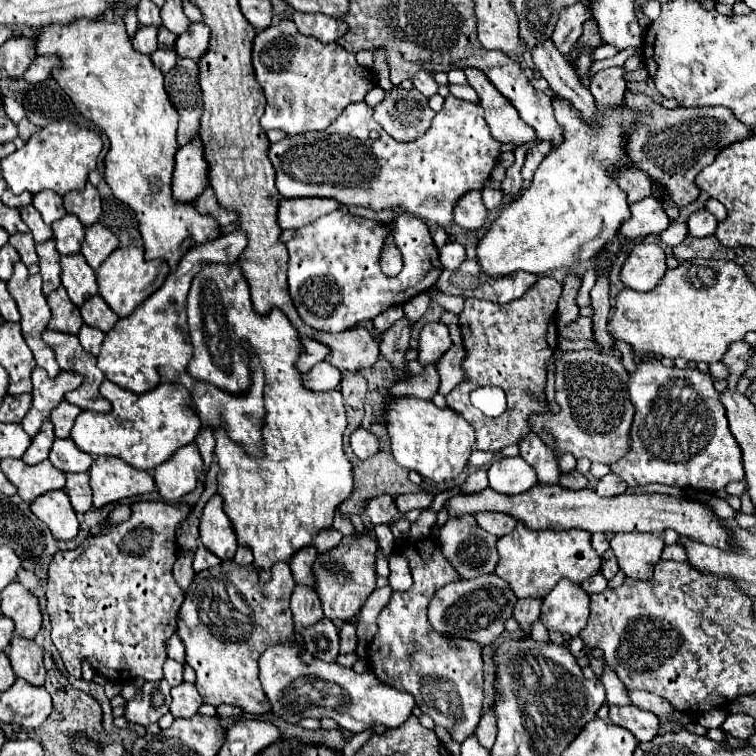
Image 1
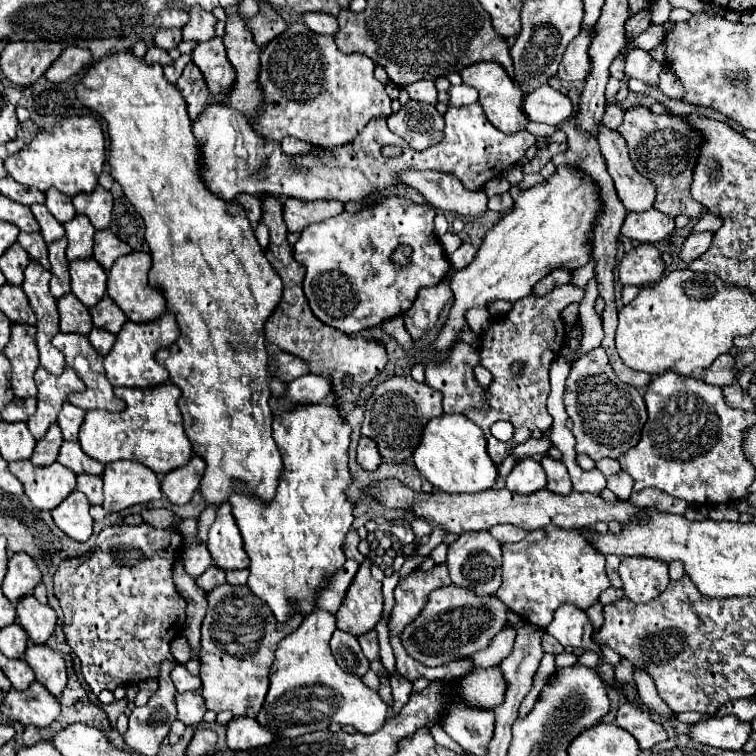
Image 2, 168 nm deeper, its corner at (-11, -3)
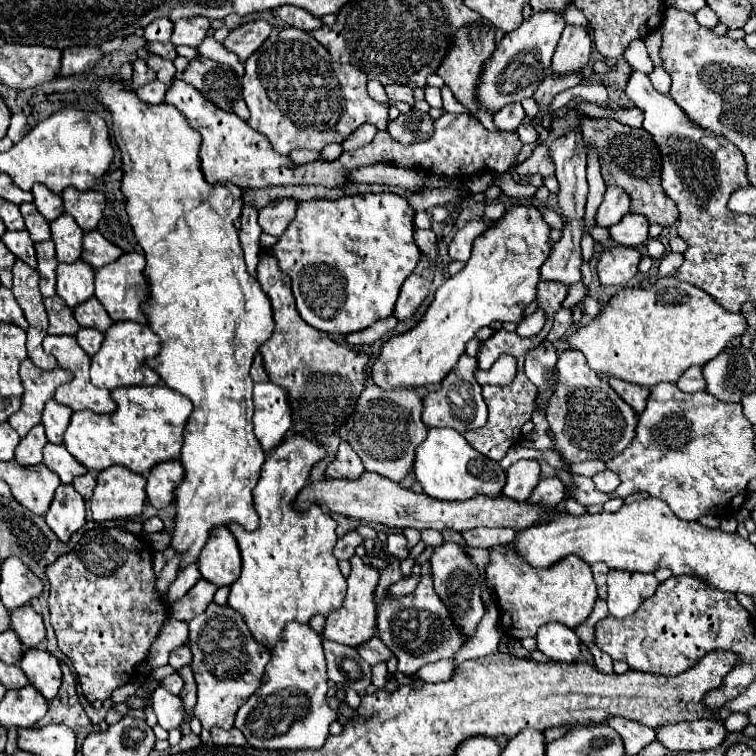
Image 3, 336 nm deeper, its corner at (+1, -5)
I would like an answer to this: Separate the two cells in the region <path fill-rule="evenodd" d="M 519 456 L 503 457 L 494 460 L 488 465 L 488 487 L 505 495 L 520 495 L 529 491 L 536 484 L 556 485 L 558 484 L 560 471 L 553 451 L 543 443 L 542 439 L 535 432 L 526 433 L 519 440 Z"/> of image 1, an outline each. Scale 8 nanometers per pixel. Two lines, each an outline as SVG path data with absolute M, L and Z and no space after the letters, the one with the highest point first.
M535 432L526 433L519 440L519 456L535 469L538 484L558 484L560 471L553 451L543 443Z
M520 456L495 459L487 475L488 487L505 495L520 495L538 484L535 469Z

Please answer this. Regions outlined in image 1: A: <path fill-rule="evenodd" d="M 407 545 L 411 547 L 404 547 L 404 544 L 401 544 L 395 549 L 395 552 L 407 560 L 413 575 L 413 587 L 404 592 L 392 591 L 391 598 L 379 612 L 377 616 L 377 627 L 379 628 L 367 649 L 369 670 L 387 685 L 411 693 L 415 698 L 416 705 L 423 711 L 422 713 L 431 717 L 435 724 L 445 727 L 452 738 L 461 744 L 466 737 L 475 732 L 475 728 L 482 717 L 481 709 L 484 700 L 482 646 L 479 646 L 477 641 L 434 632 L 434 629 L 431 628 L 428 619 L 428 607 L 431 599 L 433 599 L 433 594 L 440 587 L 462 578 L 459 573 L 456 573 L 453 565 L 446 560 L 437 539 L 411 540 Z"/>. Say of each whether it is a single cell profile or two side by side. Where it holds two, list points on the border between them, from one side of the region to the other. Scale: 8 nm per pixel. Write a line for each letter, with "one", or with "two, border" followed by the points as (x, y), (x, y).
A: one

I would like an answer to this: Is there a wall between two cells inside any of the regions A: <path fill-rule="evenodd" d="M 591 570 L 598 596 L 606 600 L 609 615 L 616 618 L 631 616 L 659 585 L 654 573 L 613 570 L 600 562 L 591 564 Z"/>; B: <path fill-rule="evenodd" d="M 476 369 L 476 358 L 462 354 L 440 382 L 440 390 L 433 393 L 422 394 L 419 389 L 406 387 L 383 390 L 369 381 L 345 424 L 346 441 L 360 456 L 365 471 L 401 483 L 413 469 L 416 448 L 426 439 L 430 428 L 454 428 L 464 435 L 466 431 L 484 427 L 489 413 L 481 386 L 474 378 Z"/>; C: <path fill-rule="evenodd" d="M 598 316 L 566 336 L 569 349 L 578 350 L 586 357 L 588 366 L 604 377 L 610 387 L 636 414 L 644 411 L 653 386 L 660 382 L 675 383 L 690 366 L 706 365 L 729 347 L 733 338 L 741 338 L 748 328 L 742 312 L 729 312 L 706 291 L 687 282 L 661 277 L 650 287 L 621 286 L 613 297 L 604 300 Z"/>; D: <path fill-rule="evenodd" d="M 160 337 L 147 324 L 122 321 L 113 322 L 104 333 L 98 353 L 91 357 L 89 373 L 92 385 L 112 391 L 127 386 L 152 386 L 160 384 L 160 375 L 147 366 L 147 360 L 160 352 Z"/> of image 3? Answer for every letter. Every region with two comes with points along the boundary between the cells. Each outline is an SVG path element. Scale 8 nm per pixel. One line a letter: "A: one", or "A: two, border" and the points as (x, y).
A: two, border (611, 569), (606, 574), (606, 598)
B: two, border (422, 394), (421, 419), (428, 429)
C: two, border (603, 376), (607, 374), (614, 375), (626, 381), (646, 385), (650, 388)
D: one

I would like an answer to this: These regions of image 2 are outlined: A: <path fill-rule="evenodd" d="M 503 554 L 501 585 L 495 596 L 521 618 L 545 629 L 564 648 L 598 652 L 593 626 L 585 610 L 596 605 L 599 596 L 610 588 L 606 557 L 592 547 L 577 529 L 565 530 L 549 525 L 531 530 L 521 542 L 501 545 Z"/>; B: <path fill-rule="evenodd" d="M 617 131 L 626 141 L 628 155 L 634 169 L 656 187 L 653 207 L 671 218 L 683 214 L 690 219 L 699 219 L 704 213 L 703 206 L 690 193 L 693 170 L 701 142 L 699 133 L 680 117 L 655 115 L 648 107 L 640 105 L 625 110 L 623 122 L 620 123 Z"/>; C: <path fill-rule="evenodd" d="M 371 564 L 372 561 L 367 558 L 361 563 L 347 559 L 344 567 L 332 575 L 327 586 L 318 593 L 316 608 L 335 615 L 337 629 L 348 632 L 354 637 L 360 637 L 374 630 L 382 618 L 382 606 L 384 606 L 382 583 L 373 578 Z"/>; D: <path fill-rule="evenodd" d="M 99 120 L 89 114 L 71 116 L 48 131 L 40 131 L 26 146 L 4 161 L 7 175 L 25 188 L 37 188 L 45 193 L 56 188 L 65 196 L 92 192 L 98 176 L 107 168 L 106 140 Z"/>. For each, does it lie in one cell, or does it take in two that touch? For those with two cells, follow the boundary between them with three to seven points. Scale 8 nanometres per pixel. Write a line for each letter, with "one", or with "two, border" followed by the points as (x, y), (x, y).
A: two, border (584, 611), (572, 603), (563, 603), (555, 610), (552, 619), (545, 629)
B: one
C: two, border (360, 563), (350, 581), (351, 583), (347, 587), (337, 612), (334, 614)
D: one

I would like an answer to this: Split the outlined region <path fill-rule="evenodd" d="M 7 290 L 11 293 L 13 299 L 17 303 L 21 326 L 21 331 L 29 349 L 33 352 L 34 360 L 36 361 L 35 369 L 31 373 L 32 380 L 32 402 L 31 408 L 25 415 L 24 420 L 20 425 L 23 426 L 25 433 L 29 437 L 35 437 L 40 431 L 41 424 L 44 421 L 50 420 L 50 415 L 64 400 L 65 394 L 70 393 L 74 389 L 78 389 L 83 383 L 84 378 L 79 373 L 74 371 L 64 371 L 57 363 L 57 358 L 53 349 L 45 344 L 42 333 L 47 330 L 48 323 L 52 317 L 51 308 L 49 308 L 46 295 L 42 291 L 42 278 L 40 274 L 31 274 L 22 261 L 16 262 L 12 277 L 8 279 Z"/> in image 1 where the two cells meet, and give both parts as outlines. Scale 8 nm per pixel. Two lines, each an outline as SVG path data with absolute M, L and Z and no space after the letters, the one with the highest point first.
M22 261L16 262L12 277L8 279L7 290L11 293L13 299L17 303L21 326L21 331L29 349L33 352L36 366L45 370L49 377L55 378L60 373L61 366L57 363L57 358L53 349L45 344L42 333L47 330L48 323L52 317L51 308L49 308L46 295L42 291L42 278L40 274L31 274Z
M35 366L31 380L31 408L20 425L29 437L35 437L40 431L41 424L50 420L53 409L64 400L65 394L78 389L84 378L79 373L64 370L61 370L57 377L52 378L41 367Z

